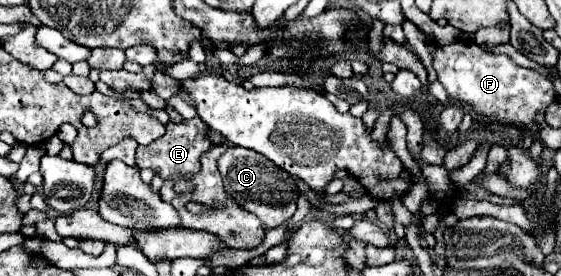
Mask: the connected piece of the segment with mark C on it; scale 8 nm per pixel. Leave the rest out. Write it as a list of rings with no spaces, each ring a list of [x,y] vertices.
[[[231,146],[219,160],[219,172],[223,176],[225,192],[247,212],[255,214],[267,228],[275,228],[289,220],[297,210],[299,190],[289,172],[277,168],[271,160],[249,148]]]

